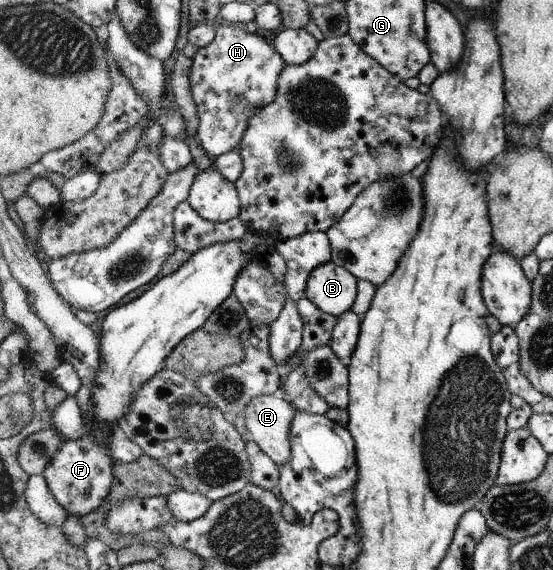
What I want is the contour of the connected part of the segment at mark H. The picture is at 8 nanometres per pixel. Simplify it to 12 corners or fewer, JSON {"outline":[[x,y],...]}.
{"outline":[[218,22],[192,58],[196,140],[239,146],[286,63],[262,36]]}

